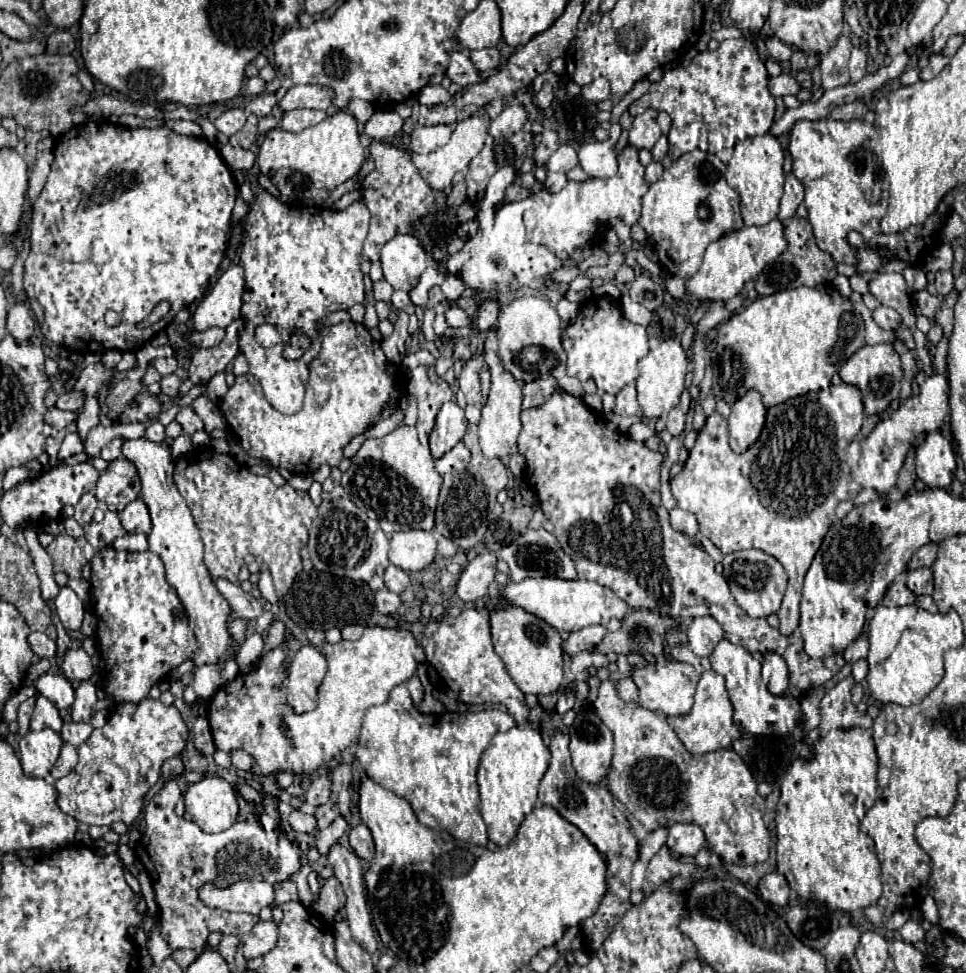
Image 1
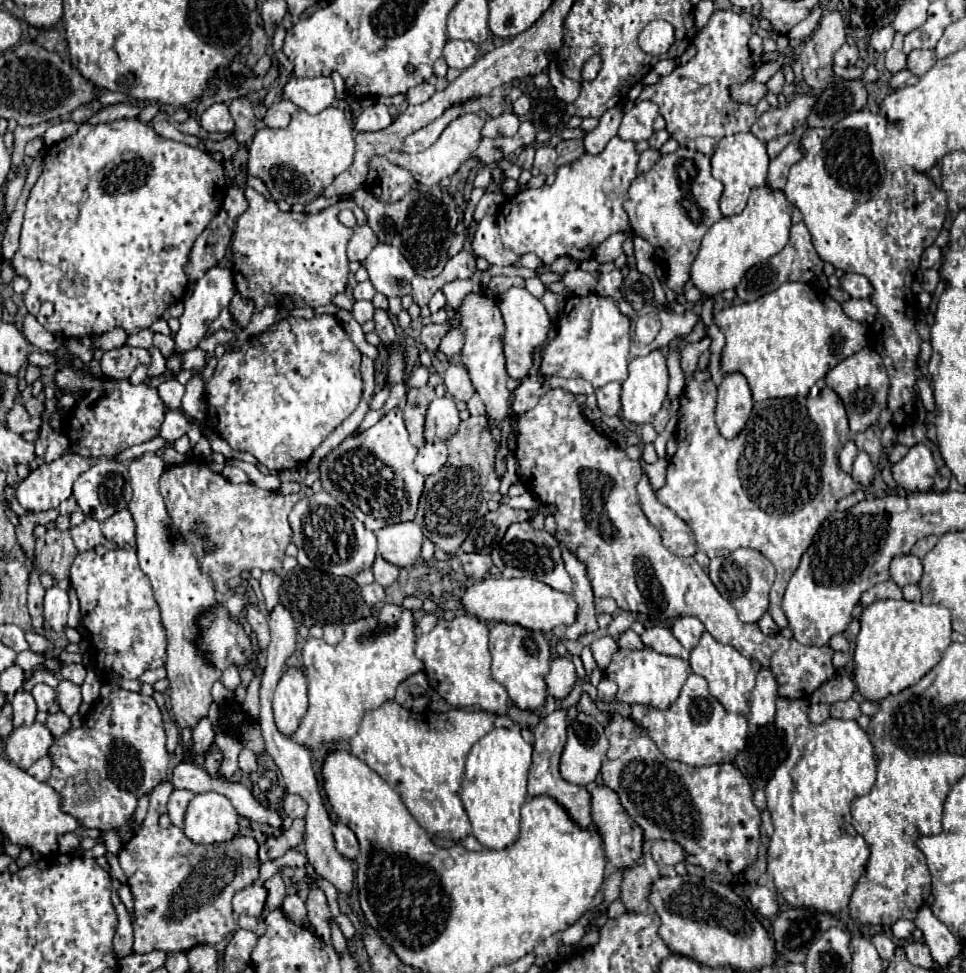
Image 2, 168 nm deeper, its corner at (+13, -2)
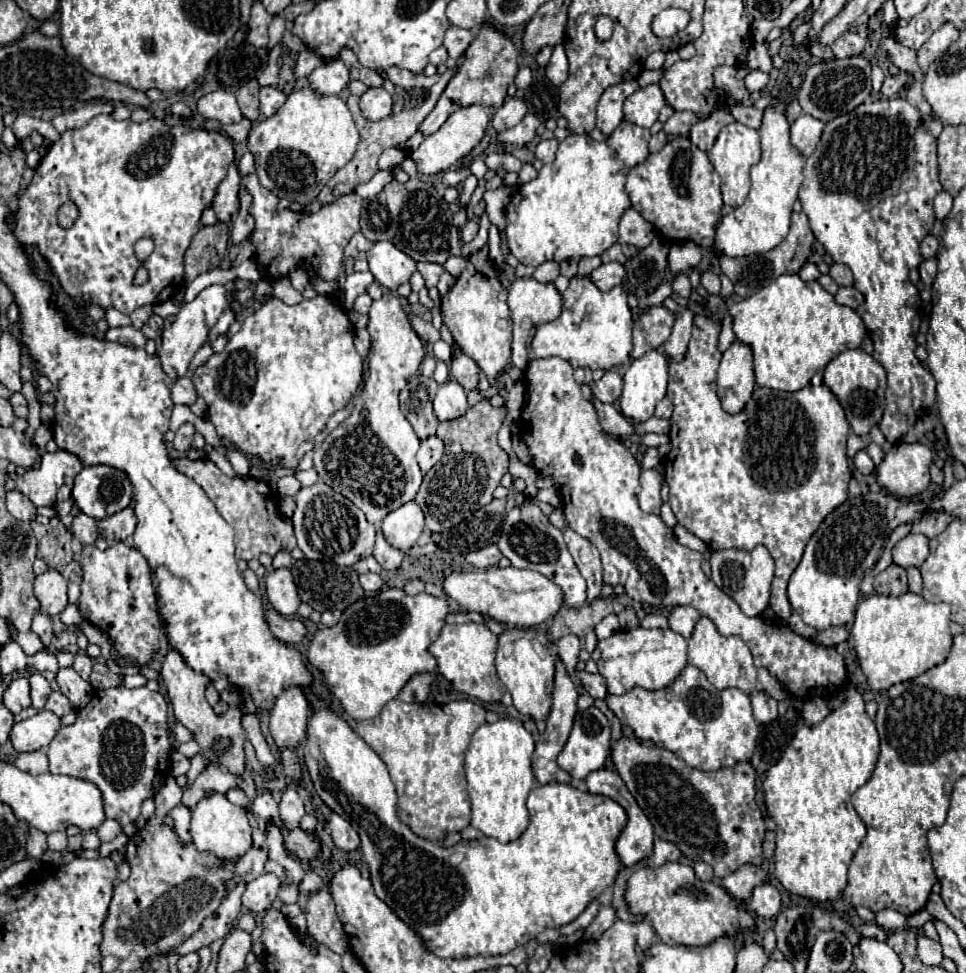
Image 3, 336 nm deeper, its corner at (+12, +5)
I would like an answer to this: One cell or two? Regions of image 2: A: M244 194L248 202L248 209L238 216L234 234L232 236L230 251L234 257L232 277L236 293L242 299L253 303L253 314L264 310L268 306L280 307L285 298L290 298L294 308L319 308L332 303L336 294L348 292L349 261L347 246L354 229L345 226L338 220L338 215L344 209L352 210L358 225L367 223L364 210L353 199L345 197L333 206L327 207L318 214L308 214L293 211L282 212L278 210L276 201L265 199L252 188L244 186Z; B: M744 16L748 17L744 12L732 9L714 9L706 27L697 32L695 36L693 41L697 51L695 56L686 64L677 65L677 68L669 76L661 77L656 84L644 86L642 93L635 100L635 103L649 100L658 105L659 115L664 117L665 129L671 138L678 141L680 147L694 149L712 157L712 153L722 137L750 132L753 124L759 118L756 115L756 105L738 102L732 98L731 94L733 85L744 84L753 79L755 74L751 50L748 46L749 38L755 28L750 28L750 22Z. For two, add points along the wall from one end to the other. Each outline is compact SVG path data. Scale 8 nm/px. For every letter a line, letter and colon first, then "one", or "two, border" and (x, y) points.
A: one
B: one

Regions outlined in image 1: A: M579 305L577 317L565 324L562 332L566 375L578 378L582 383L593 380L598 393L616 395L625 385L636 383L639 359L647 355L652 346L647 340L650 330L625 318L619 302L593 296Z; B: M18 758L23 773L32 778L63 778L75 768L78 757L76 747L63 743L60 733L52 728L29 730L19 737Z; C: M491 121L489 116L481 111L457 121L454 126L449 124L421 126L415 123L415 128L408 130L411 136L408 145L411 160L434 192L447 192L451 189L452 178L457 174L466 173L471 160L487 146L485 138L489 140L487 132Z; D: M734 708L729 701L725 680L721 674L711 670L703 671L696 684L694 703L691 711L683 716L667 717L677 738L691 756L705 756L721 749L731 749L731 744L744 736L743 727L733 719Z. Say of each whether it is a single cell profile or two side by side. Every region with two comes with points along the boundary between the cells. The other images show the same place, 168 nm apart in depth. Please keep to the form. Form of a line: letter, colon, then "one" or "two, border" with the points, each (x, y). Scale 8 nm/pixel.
A: one
B: two, border (64, 743), (60, 747), (58, 755), (49, 770), (49, 777)
C: two, border (453, 126), (450, 137), (442, 146), (428, 153), (410, 151)
D: one

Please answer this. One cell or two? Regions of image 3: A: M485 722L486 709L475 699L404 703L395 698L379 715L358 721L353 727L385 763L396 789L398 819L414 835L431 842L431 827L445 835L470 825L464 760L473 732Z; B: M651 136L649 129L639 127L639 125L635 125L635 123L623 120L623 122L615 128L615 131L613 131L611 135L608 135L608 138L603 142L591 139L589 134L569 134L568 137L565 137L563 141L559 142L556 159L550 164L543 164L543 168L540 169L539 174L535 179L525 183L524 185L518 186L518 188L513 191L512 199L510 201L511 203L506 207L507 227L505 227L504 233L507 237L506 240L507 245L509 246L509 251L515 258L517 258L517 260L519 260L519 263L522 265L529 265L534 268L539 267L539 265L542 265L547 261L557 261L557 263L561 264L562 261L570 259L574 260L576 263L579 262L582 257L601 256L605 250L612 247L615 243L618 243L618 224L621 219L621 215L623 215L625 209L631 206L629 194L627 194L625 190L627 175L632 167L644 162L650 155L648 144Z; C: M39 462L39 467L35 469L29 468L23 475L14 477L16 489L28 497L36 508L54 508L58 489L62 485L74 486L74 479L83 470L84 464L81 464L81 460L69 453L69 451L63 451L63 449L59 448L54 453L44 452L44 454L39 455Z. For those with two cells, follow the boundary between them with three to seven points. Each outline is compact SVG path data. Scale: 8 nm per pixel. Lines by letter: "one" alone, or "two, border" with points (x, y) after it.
A: one
B: one
C: one

